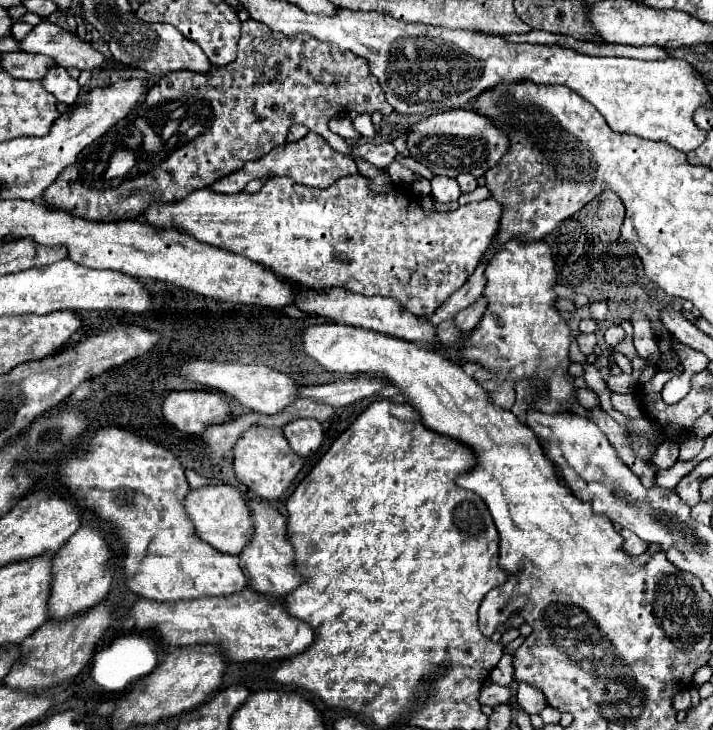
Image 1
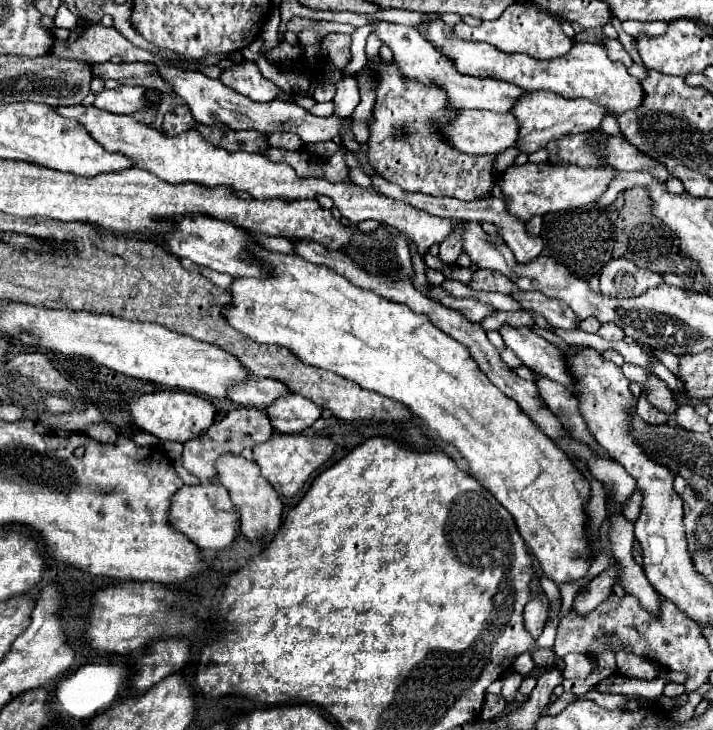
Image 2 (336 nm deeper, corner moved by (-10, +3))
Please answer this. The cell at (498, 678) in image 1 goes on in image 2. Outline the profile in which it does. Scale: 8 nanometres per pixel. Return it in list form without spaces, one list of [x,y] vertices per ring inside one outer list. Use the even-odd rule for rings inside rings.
[[[535,572],[535,576],[531,578],[531,600],[525,606],[525,624],[527,624],[527,630],[531,630],[533,638],[539,638],[539,634],[543,632],[543,626],[547,624],[547,612],[549,612],[549,600],[547,600],[547,596],[539,584],[539,576]]]

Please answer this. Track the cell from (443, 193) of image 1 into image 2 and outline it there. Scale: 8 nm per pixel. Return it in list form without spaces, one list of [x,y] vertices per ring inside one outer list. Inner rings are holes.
[[[451,236],[451,240],[447,240],[447,244],[441,244],[439,248],[439,258],[443,264],[451,266],[457,262],[457,256],[459,256],[461,248],[459,248],[459,236]]]

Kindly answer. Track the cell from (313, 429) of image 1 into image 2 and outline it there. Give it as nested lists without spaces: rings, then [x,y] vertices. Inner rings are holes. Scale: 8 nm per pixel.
[[[291,394],[277,398],[267,408],[267,416],[275,432],[295,434],[309,428],[321,416],[321,408],[299,394]]]

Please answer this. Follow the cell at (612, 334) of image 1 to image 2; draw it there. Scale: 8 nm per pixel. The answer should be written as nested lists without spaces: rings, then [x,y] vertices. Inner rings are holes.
[[[601,324],[601,328],[599,328],[597,334],[601,338],[605,338],[605,340],[623,340],[625,338],[623,330],[619,326],[615,326],[615,324]]]

